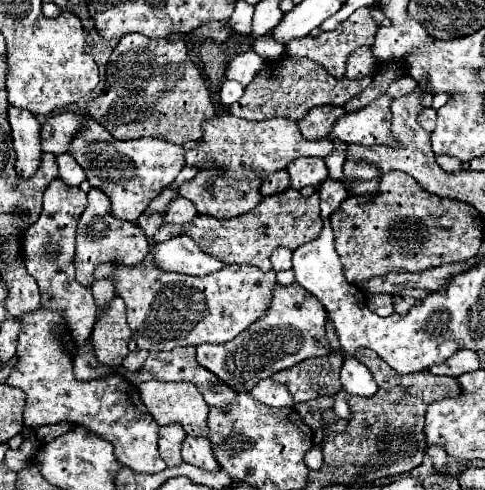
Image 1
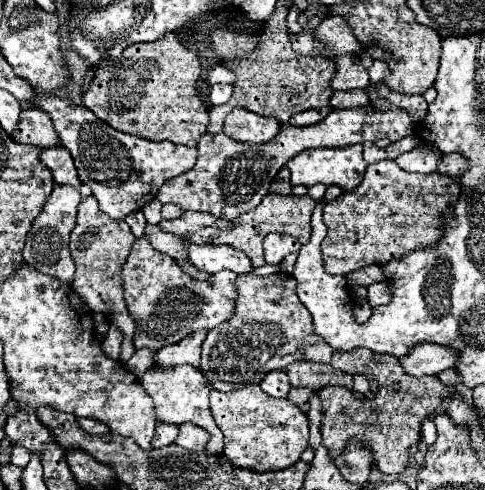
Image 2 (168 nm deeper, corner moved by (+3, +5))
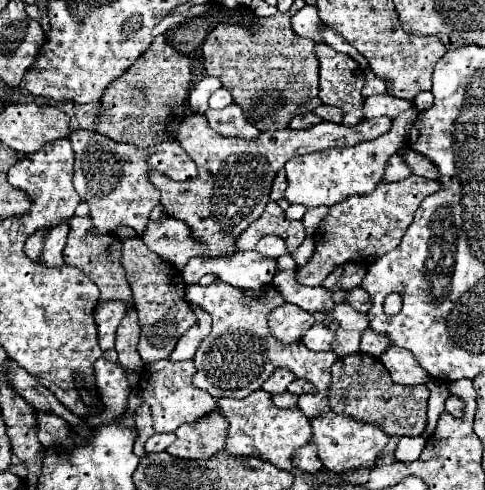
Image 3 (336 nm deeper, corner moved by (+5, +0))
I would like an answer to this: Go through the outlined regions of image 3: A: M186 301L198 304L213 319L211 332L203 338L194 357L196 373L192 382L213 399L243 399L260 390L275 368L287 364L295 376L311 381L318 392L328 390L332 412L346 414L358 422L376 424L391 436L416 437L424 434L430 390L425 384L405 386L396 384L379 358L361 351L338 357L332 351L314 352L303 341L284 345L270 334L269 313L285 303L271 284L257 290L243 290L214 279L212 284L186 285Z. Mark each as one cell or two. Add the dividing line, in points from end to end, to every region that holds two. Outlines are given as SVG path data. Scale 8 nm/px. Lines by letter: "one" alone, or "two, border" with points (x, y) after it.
A: two, border (338, 357), (332, 363), (328, 389)

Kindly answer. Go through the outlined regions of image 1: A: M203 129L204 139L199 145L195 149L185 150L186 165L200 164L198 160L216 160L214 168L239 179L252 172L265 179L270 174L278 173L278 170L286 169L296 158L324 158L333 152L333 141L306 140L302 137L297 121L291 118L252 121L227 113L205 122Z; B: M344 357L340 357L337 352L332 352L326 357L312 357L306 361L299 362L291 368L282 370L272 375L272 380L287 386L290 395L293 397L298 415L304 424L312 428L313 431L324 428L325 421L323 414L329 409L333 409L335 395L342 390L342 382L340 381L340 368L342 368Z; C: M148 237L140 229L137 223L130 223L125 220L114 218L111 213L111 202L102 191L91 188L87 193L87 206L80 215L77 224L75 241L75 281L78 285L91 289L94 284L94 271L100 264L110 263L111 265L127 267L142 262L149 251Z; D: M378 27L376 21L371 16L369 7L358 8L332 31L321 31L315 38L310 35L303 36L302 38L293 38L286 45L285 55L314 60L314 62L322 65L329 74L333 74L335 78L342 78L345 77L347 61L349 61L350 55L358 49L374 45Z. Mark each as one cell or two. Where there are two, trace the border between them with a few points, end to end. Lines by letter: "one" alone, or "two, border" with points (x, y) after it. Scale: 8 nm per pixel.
A: one
B: two, border (334, 397), (324, 395), (295, 403)
C: one
D: one

